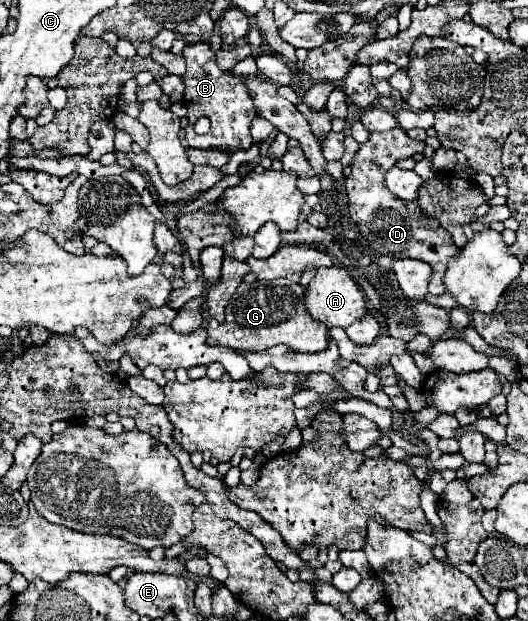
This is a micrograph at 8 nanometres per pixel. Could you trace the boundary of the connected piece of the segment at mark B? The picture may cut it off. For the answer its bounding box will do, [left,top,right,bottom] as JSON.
[183,42,256,150]

